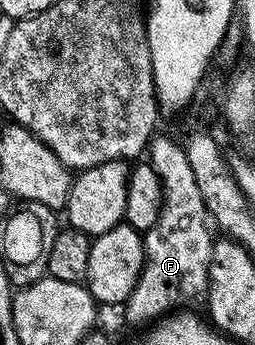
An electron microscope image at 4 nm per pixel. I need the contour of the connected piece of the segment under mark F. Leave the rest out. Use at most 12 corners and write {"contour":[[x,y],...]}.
{"contour":[[156,135],[163,187],[125,305],[142,326],[206,297],[213,228],[186,147]]}

